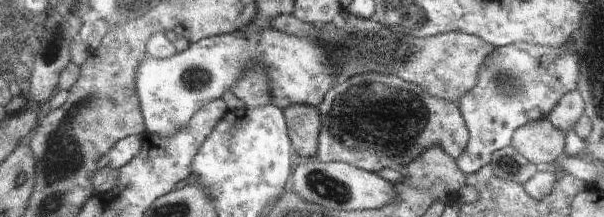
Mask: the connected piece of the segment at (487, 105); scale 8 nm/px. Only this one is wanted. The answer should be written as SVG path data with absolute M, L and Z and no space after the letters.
M571 38L564 46L538 46L516 43L492 50L478 70L478 82L458 105L469 133L463 154L456 158L456 166L464 175L478 172L491 162L496 150L511 144L517 129L528 122L547 119L552 108L564 94L578 89L580 54Z

